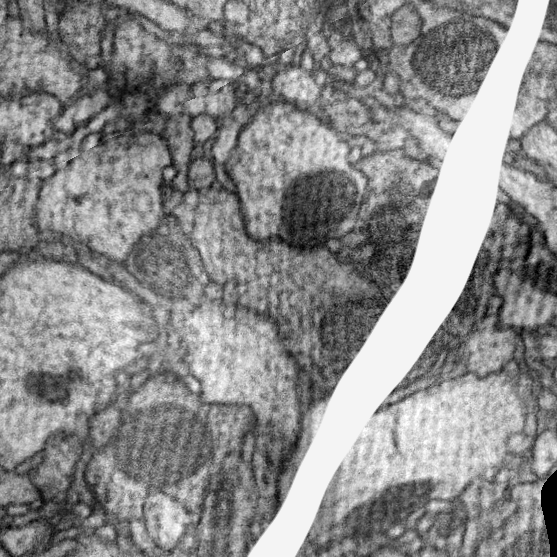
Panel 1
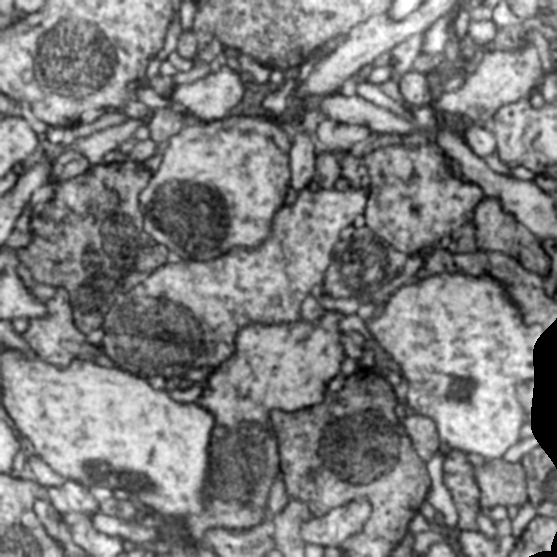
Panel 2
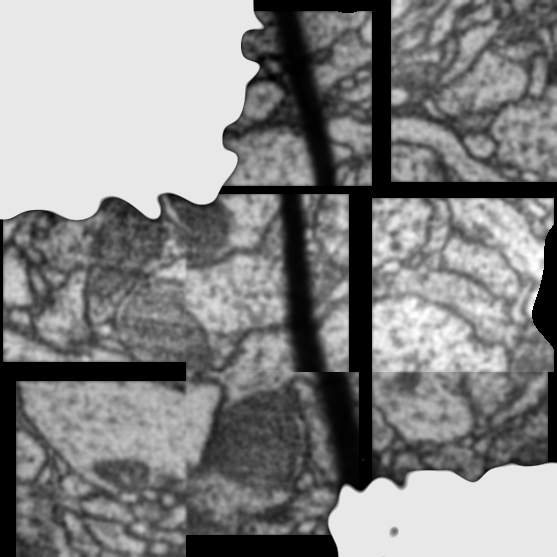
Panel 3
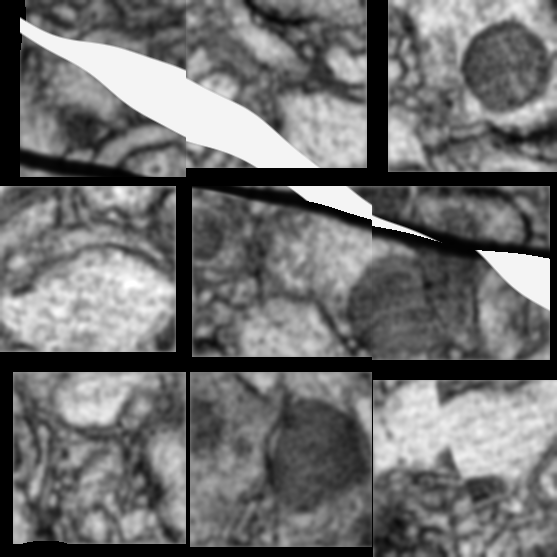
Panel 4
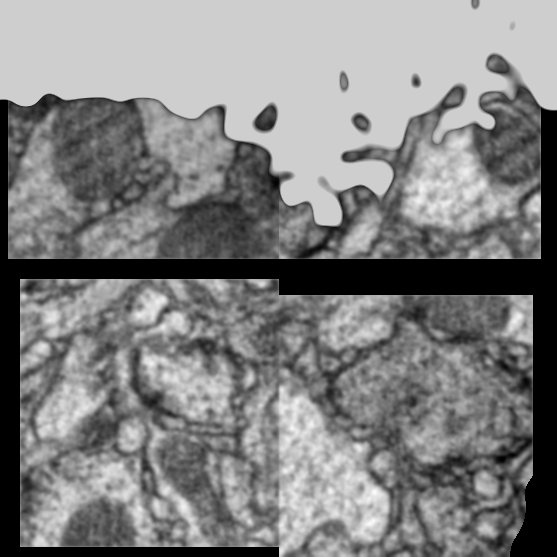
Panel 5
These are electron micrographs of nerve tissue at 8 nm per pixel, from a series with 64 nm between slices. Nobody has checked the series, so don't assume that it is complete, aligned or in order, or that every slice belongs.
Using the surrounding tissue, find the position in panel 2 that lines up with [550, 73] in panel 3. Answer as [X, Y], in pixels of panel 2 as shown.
[547, 74]

